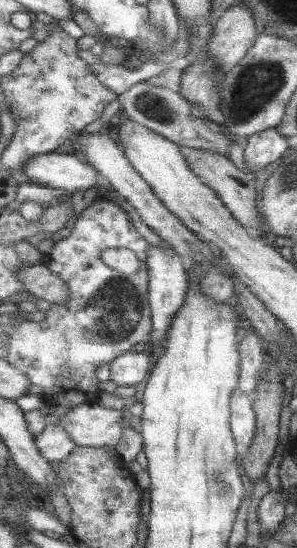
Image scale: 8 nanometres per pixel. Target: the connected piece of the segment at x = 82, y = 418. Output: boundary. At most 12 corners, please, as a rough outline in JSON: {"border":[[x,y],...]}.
{"border":[[85,403],[59,423],[77,447],[117,449],[123,411]]}

